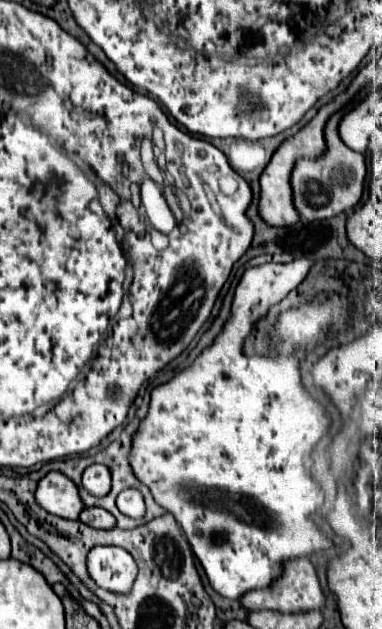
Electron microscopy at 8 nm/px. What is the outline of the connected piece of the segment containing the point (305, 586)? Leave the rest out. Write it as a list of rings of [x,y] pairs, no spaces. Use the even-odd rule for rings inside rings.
[[[295,559],[283,569],[283,579],[271,587],[271,591],[253,591],[251,595],[243,595],[243,607],[249,611],[279,611],[279,613],[305,613],[319,611],[325,607],[325,595],[321,591],[315,567],[309,559]]]

